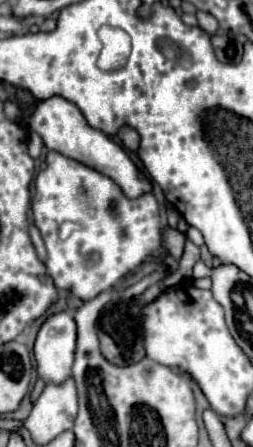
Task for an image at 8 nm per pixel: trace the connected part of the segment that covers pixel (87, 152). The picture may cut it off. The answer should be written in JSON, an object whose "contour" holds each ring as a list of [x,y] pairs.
{"contour":[[[52,97],[48,101],[40,101],[36,111],[30,117],[26,117],[26,123],[32,131],[40,133],[44,145],[50,151],[58,151],[62,155],[68,155],[70,159],[80,159],[80,163],[84,163],[86,167],[92,167],[92,169],[100,171],[102,175],[108,175],[122,187],[122,191],[130,199],[134,199],[146,191],[152,191],[150,181],[136,169],[136,165],[126,155],[126,151],[120,145],[116,145],[102,131],[90,127],[74,103],[70,103],[62,97]]]}

